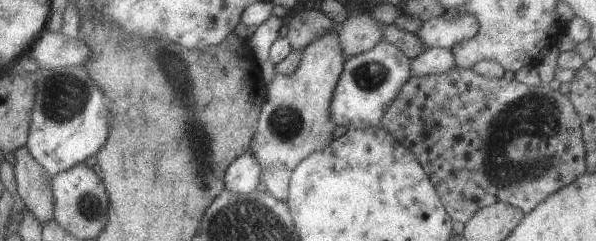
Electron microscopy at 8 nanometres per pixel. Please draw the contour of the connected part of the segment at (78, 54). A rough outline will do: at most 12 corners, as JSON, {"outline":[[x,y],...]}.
{"outline":[[44,33],[31,45],[46,71],[83,67],[90,57],[82,39]]}

